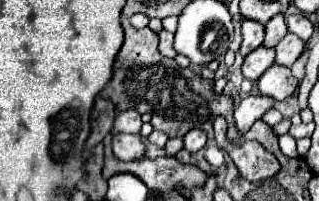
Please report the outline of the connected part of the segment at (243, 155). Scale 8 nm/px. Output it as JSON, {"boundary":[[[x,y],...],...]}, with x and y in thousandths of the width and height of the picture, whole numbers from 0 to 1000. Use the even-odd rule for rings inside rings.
{"boundary":[[[771,697],[752,736],[734,736],[734,756],[721,746],[721,786],[734,796],[752,876],[784,905],[815,905],[878,846],[859,766],[846,766],[846,806],[834,806],[840,746],[828,746],[828,726],[803,697]]]}

